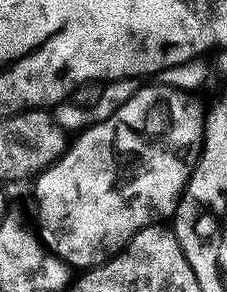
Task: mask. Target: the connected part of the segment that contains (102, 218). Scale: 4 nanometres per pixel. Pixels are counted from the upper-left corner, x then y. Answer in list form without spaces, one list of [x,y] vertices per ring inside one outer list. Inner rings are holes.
[[[142,85],[105,122],[86,126],[53,165],[36,175],[35,194],[44,237],[70,267],[92,268],[109,261],[143,228],[172,219],[203,149],[203,110],[192,93],[173,86]]]

